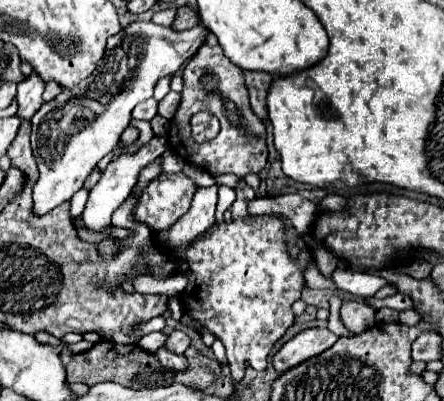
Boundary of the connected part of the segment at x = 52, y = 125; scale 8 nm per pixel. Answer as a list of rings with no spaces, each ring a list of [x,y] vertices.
[[[132,22],[130,26],[126,26],[122,32],[118,32],[116,36],[108,40],[104,58],[98,62],[98,68],[86,80],[82,80],[82,84],[78,84],[76,88],[68,92],[64,90],[54,100],[42,104],[42,108],[32,118],[32,152],[38,164],[38,172],[40,172],[32,188],[34,216],[48,214],[62,202],[70,200],[84,186],[86,178],[92,174],[96,164],[118,146],[122,132],[132,120],[132,108],[138,102],[144,102],[152,96],[152,90],[158,78],[176,74],[178,68],[186,60],[190,60],[198,52],[198,48],[206,42],[206,36],[208,36],[208,28],[204,26],[196,26],[196,28],[180,32],[174,28],[158,26],[154,22]]]

